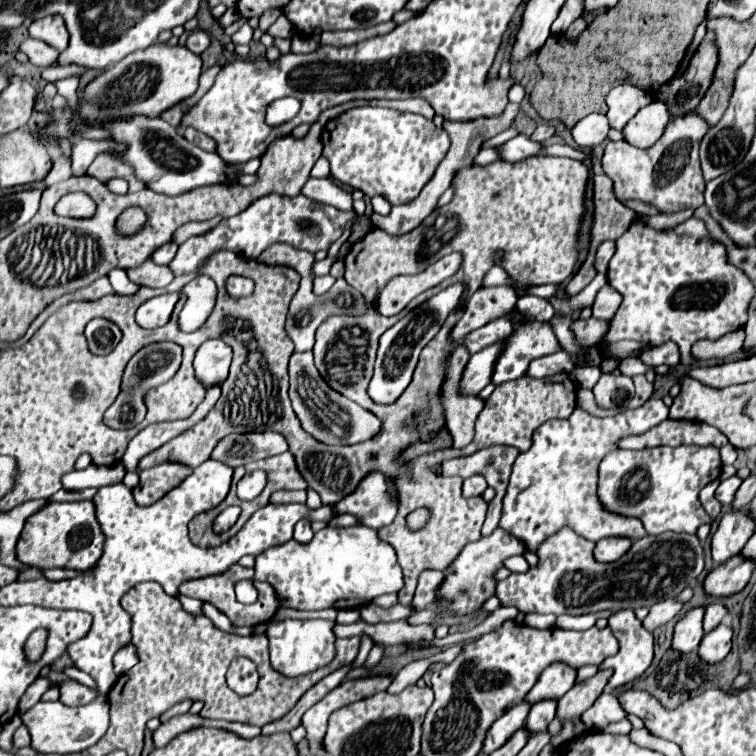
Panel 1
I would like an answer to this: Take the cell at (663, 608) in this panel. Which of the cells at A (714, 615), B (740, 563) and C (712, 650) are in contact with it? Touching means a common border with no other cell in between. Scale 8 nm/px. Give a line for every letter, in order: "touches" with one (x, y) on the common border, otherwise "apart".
A: apart
B: apart
C: apart

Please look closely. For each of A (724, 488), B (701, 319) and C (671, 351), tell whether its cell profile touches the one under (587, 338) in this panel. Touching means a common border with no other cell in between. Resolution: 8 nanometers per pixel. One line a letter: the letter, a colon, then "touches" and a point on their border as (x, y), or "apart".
A: apart
B: touches (606, 332)
C: apart

